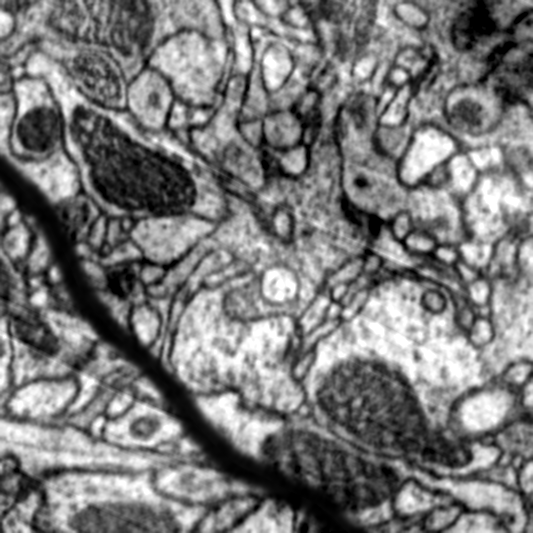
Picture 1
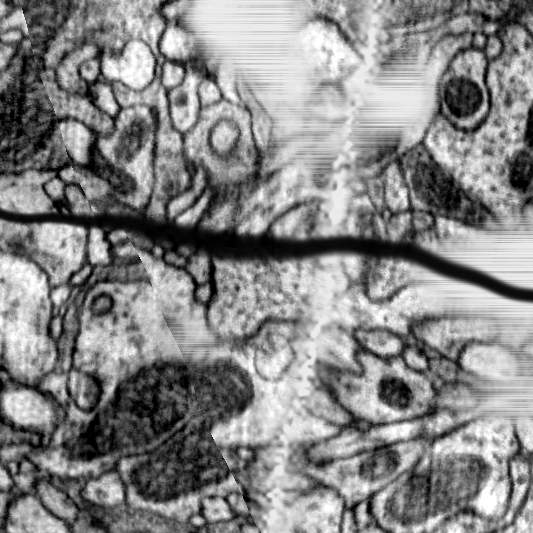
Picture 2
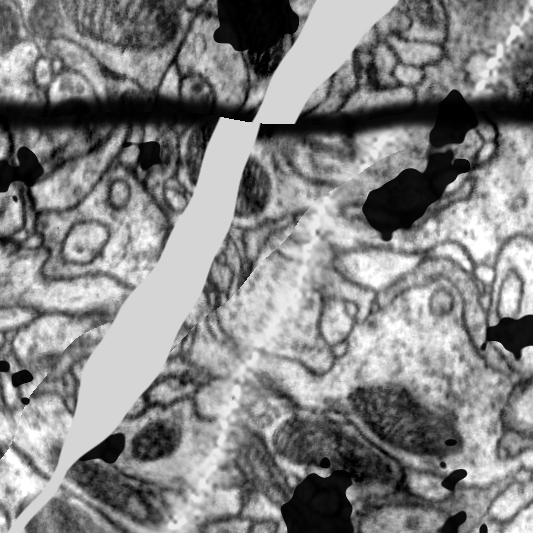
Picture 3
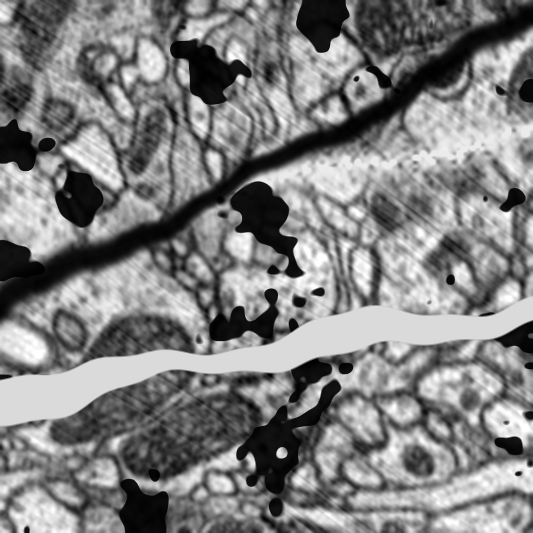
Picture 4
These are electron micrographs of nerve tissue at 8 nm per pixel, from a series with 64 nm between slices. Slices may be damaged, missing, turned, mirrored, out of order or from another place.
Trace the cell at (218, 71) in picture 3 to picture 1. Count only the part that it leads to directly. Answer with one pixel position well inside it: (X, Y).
(193, 65)

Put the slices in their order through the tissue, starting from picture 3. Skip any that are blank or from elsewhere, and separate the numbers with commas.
3, 2, 4, 1

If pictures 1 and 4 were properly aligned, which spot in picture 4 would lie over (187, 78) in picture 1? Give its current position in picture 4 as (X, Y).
(326, 74)

